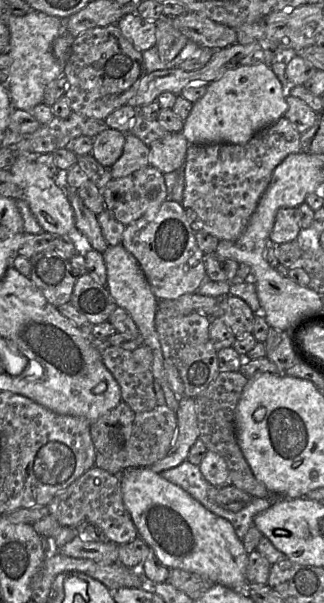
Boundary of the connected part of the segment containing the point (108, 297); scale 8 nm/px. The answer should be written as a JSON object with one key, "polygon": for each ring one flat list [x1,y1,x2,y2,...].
{"polygon":[[89,273,77,279,70,302,94,325,109,320,117,307,107,286,99,284]]}

